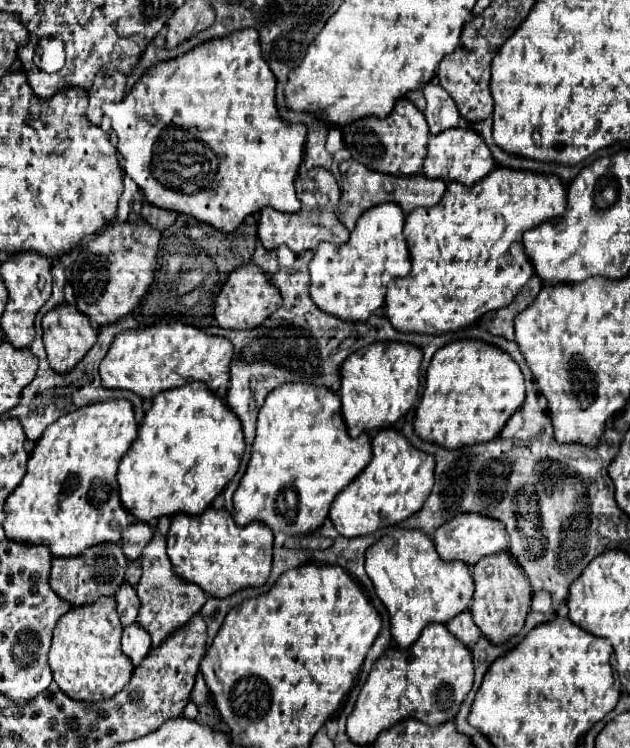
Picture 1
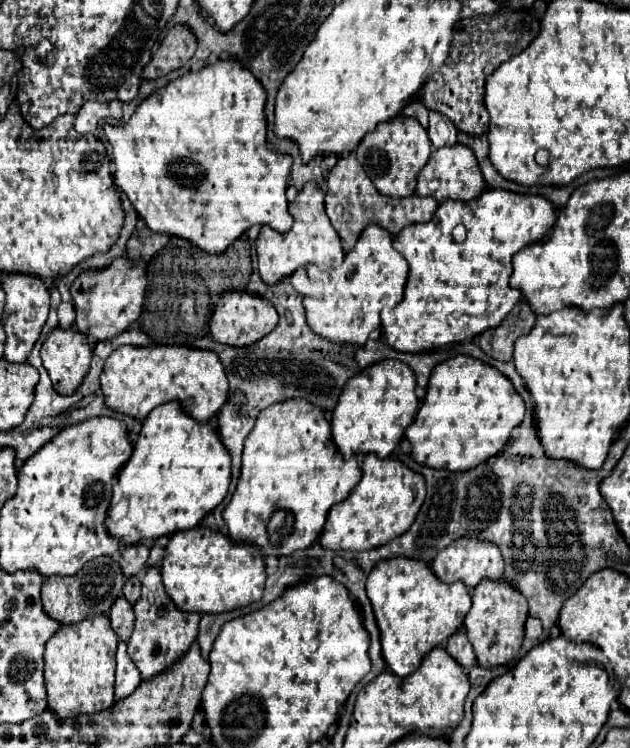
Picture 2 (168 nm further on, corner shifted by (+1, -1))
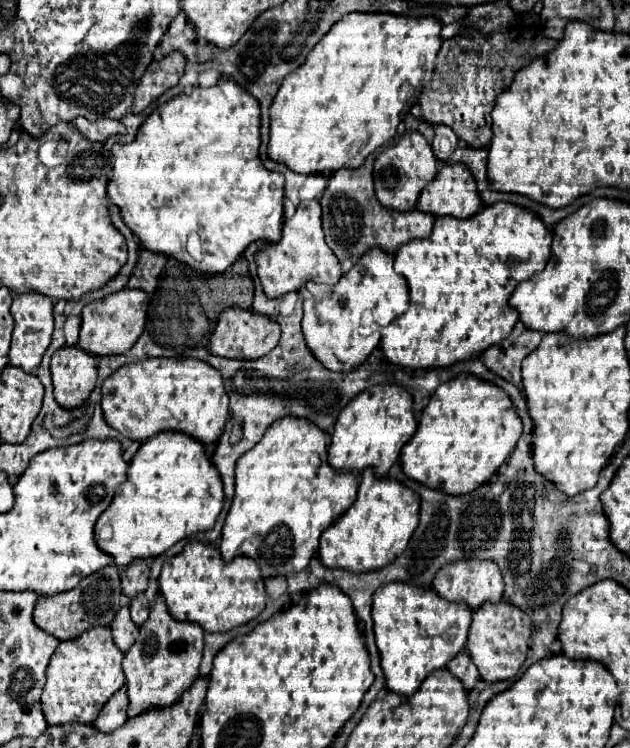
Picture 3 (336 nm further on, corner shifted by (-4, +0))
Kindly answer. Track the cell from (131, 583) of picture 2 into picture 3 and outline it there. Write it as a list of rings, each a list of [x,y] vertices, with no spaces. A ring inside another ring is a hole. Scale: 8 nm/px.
[[[144,593],[136,595],[130,603],[130,611],[132,611],[132,619],[136,625],[142,625],[148,619],[148,597]]]

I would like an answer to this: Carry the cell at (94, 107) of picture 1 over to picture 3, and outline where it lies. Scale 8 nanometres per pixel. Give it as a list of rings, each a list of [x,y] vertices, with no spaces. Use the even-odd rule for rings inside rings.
[[[78,117],[74,121],[74,125],[90,141],[106,141],[110,135],[124,133],[126,131],[124,123],[118,121],[118,119],[96,119],[96,121],[88,121],[86,117]]]

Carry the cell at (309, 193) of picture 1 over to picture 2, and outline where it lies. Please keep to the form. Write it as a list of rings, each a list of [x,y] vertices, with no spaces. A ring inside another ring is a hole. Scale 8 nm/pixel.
[[[307,182],[305,188],[297,194],[295,202],[289,204],[289,214],[293,216],[293,226],[289,232],[279,234],[271,230],[269,226],[261,228],[261,234],[255,242],[257,248],[257,258],[259,258],[259,272],[265,284],[277,284],[285,276],[291,276],[297,268],[305,268],[309,264],[315,264],[323,270],[327,268],[337,268],[343,262],[343,248],[339,242],[339,236],[335,234],[327,214],[325,214],[325,204],[323,204],[325,194],[317,188],[315,182]]]

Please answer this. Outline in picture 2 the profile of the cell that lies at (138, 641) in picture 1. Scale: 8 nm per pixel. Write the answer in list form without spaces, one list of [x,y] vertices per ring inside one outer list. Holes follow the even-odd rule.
[[[119,644],[117,650],[117,674],[115,674],[115,702],[127,698],[139,686],[139,670],[127,656],[127,644]]]

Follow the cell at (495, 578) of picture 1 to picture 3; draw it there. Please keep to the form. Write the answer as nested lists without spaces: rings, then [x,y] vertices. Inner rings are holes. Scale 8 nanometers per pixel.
[[[506,601],[484,603],[482,607],[474,609],[466,651],[476,663],[480,677],[484,681],[502,681],[514,677],[520,665],[526,661],[530,633],[532,633],[532,623],[528,615],[512,603]]]

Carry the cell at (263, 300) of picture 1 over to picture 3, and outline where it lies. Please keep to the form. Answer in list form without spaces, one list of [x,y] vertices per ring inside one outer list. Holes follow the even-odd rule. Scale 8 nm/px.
[[[228,307],[220,313],[216,329],[210,337],[210,351],[214,355],[224,355],[232,359],[258,359],[270,353],[280,339],[280,325],[266,315],[256,315],[252,309]]]

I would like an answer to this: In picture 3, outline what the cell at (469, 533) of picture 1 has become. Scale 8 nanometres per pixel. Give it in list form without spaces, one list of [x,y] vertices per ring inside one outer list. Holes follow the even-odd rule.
[[[462,559],[462,561],[446,563],[444,567],[440,567],[438,573],[434,575],[432,589],[438,591],[442,597],[446,597],[450,601],[464,601],[468,607],[478,609],[484,601],[496,603],[496,601],[502,599],[504,581],[502,581],[500,567],[494,561],[486,561],[486,559]]]

